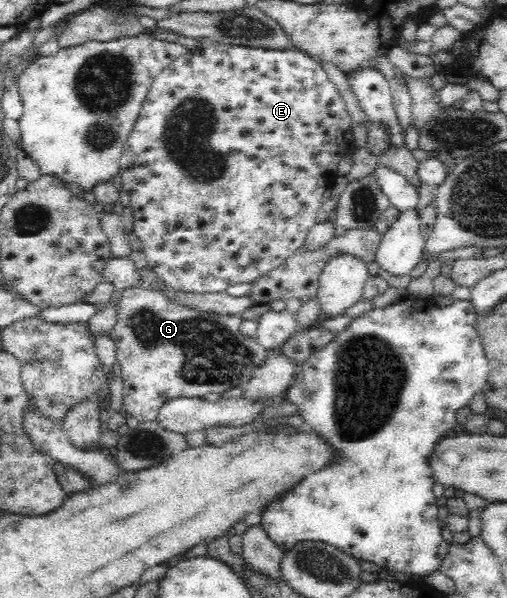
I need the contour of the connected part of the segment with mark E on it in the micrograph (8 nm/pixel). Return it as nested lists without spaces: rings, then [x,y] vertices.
[[[208,42],[204,47],[189,50],[172,60],[153,78],[119,162],[122,186],[130,197],[128,206],[133,213],[133,234],[142,243],[142,252],[151,271],[169,289],[205,294],[226,291],[234,284],[252,283],[267,276],[274,268],[282,267],[305,244],[310,228],[316,224],[322,196],[337,176],[336,166],[354,148],[353,127],[354,122],[336,85],[330,82],[318,61],[298,48],[268,50]]]

